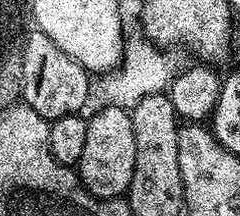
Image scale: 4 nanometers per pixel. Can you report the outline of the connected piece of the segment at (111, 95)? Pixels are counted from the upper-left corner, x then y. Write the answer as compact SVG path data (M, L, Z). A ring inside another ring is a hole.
M142 34L128 35L123 45L123 60L118 68L104 72L94 81L93 96L103 106L117 106L128 110L137 106L141 98L154 92L167 92L181 71L179 56L174 47L160 46Z

